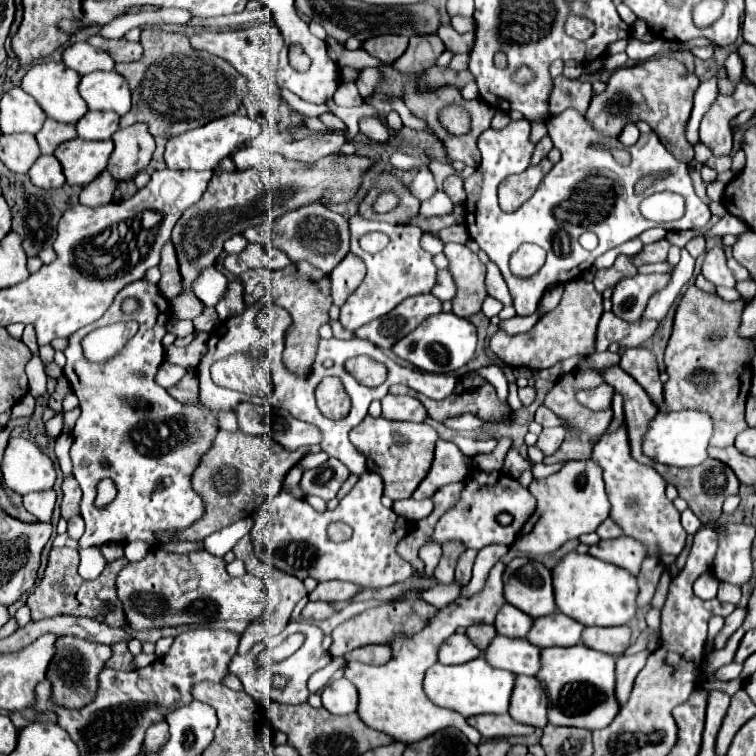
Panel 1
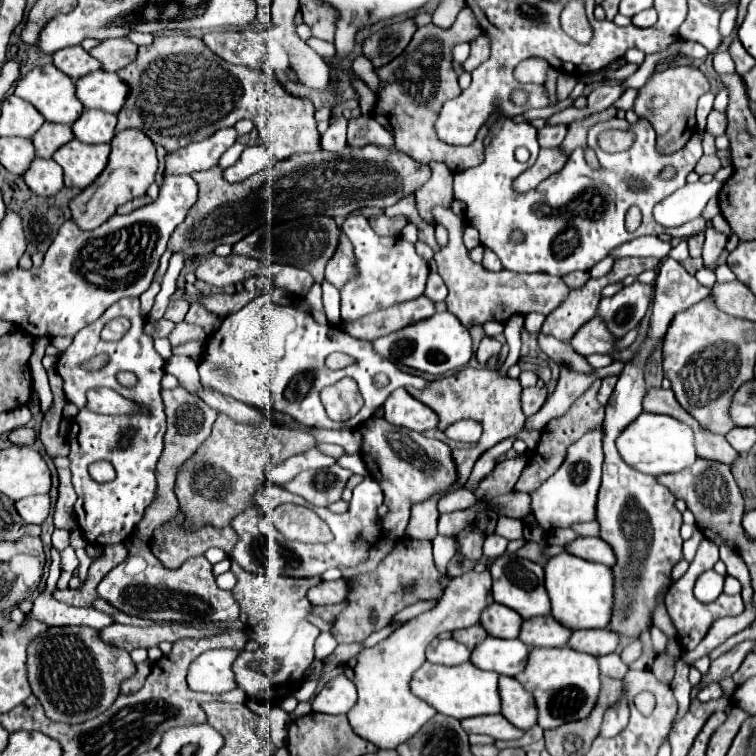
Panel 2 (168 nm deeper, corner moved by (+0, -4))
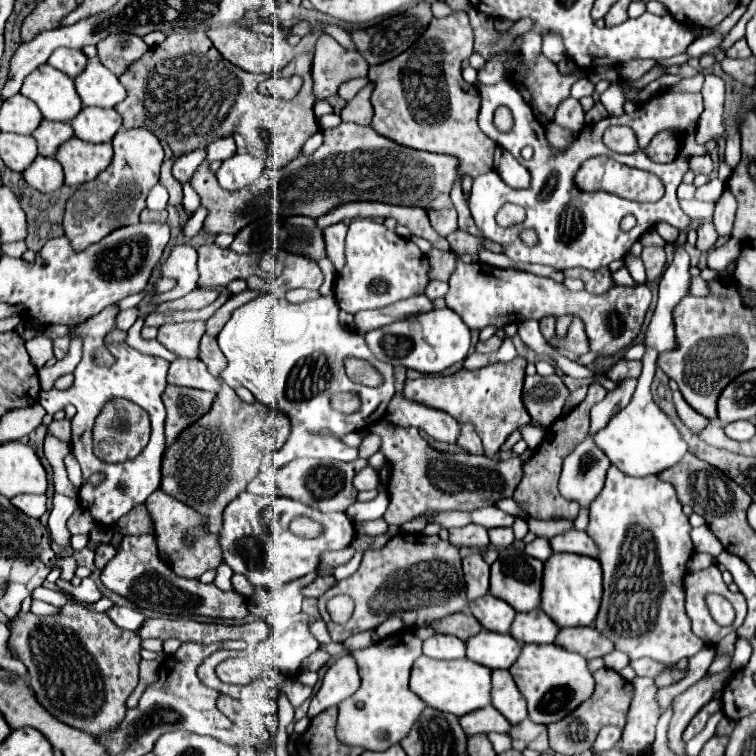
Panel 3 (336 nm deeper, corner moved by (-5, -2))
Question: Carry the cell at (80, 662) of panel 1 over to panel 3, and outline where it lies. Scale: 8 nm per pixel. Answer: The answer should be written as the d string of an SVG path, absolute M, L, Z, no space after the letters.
M65 604L55 616L35 616L31 612L21 612L11 624L9 644L17 652L19 660L27 666L29 686L33 688L39 704L59 722L81 732L89 732L95 738L119 728L121 720L125 718L125 700L139 682L141 638L137 632L115 626L105 612L99 614L79 604Z

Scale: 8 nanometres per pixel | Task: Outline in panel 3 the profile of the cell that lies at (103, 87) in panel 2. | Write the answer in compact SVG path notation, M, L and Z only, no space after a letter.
M91 60L75 78L75 90L85 106L113 108L125 98L125 88L99 60Z

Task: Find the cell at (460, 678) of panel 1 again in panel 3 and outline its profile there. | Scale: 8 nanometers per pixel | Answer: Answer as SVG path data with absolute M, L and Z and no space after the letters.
M419 656L413 662L409 686L427 706L433 706L441 712L451 712L455 716L463 716L491 704L491 668L471 662L469 658L435 660L429 656Z

